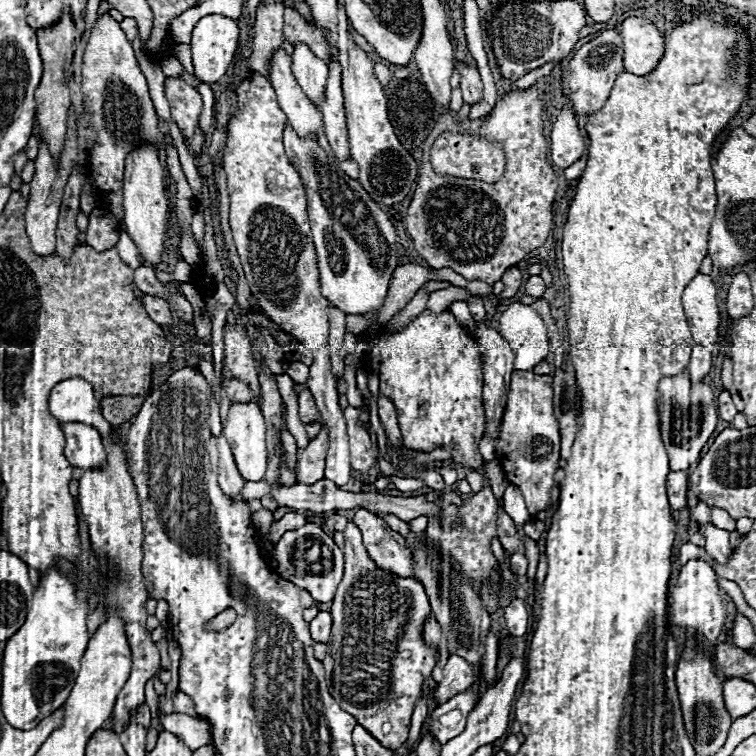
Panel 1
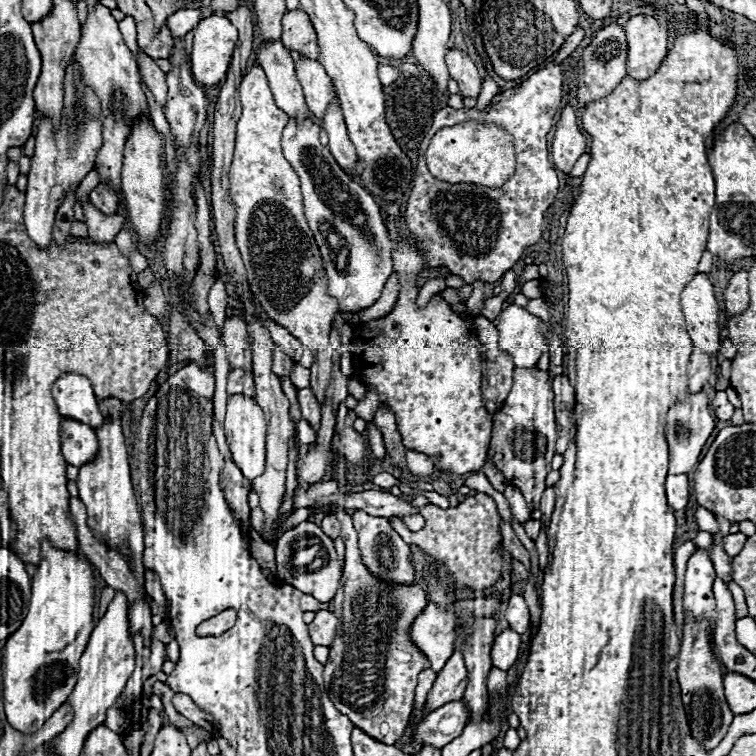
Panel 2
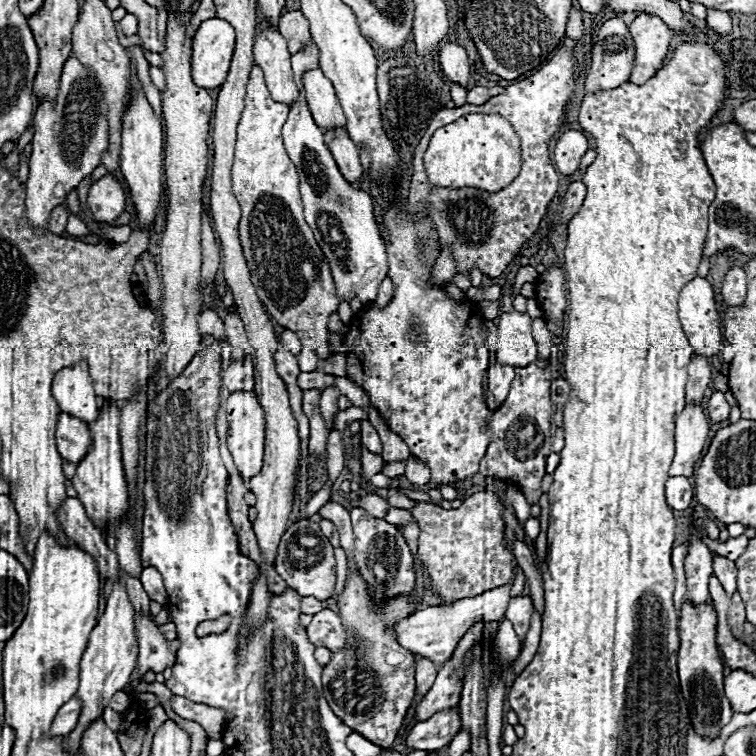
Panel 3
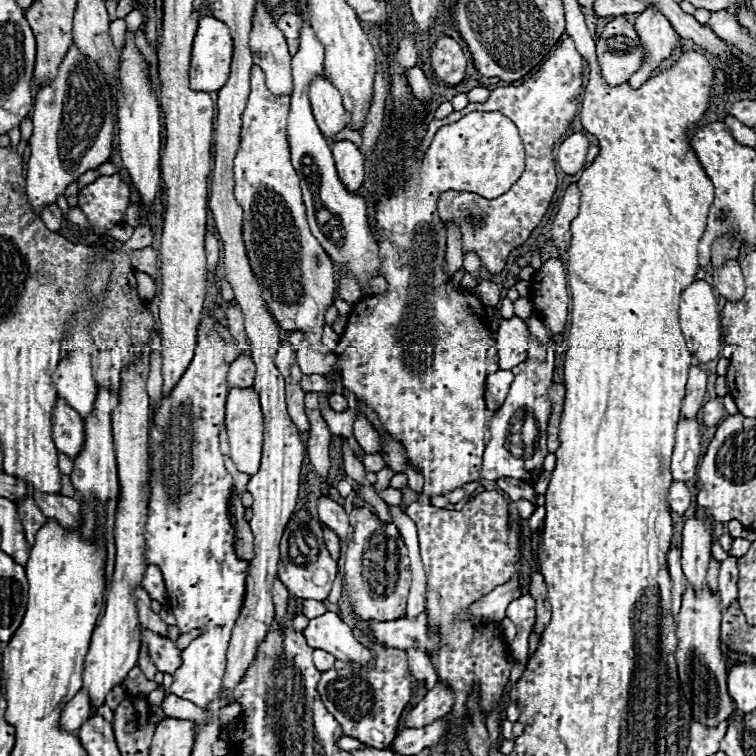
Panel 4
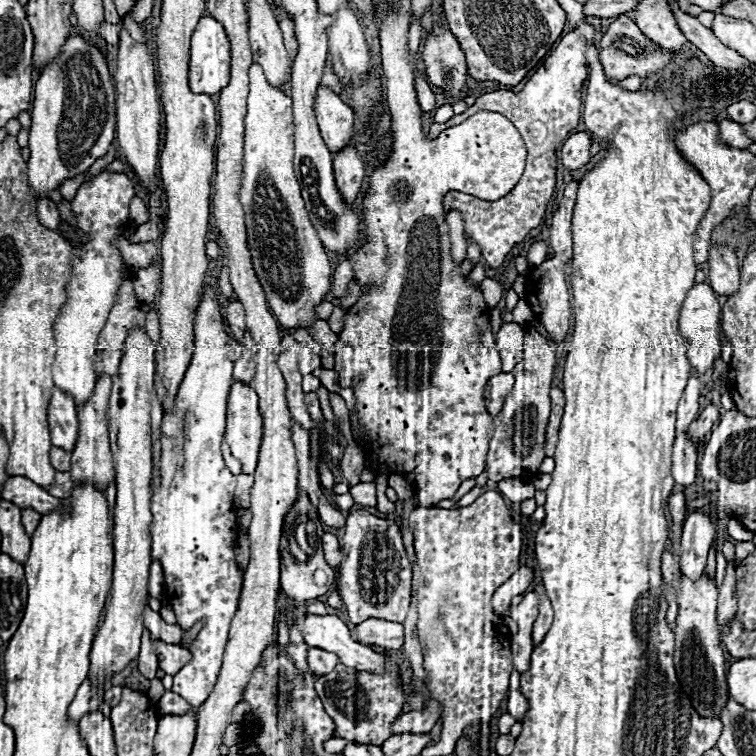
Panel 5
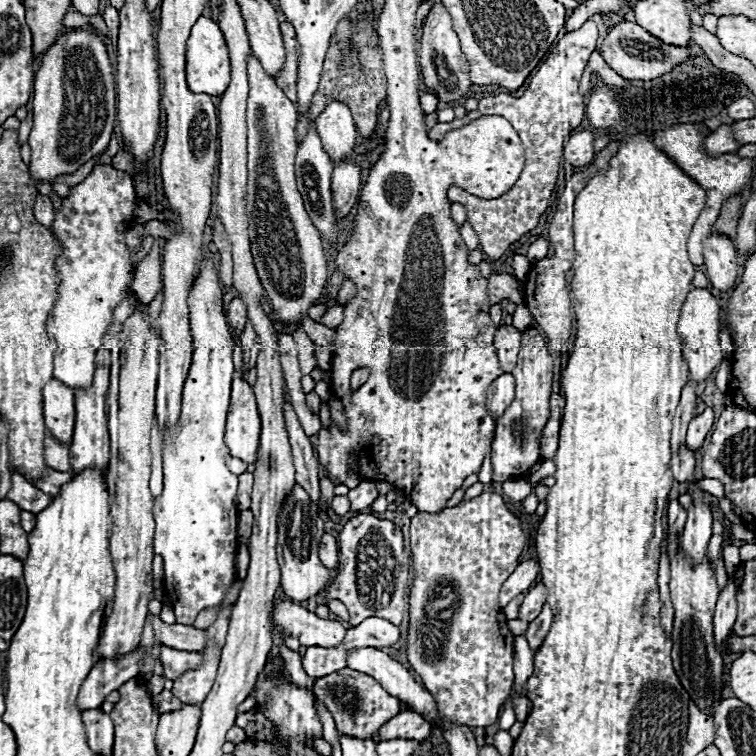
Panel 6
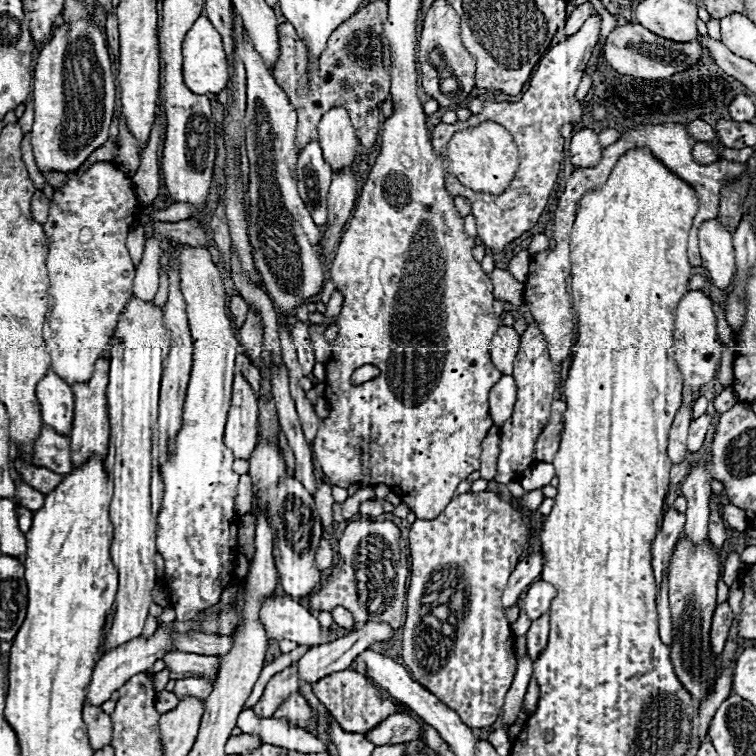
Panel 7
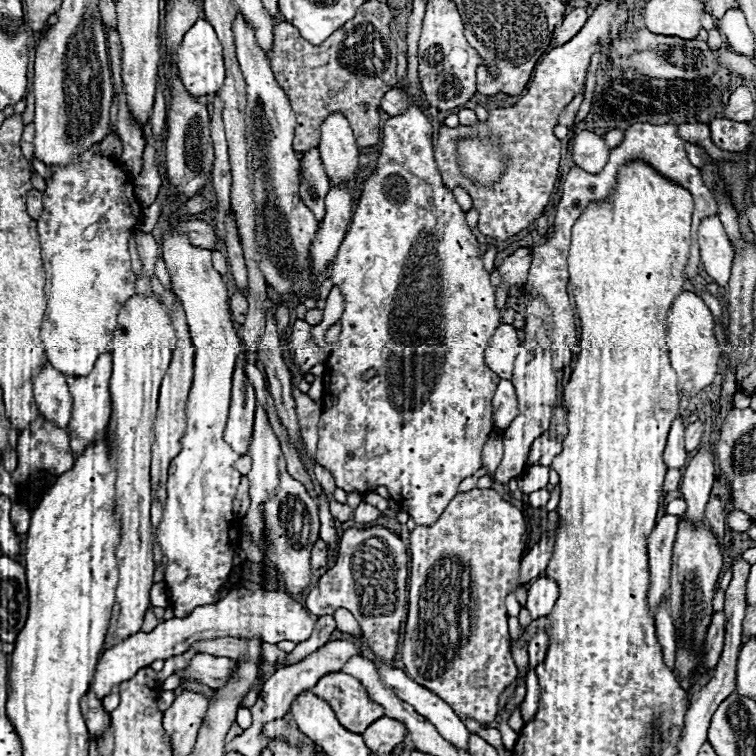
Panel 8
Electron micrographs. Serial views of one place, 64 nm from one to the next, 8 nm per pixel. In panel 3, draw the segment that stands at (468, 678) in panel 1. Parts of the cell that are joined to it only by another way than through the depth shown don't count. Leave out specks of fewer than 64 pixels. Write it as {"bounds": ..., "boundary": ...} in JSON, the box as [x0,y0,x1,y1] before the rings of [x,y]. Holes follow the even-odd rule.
{"bounds":[416,622,483,722],"boundary":[[[483,622],[475,623],[459,641],[452,658],[442,666],[442,670],[438,670],[438,678],[434,686],[418,704],[418,710],[416,710],[418,722],[430,718],[434,712],[442,708],[458,706],[460,694],[462,694],[462,674],[464,674],[462,660],[464,660],[464,654],[475,643],[475,639],[481,638],[483,628]]]}

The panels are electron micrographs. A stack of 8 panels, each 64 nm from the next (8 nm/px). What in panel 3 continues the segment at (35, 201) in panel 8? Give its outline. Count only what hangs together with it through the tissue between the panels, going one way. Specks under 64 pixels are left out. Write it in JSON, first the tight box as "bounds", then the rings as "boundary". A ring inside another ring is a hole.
{"bounds":[48,204,70,236],"boundary":[[[60,204],[52,210],[50,214],[50,220],[48,220],[48,230],[56,236],[64,234],[66,232],[66,222],[68,222],[68,216],[70,216],[70,210],[66,204]]]}

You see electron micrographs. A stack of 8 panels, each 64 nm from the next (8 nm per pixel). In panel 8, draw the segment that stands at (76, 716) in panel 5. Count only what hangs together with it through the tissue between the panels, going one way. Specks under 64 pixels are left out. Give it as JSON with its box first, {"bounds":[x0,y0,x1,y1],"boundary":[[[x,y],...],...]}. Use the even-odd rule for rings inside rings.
{"bounds":[92,580,314,700],"boundary":[[[244,580],[236,584],[224,600],[218,600],[216,604],[194,608],[194,612],[186,618],[172,618],[166,622],[160,622],[150,634],[138,632],[120,644],[108,648],[102,658],[98,660],[94,682],[92,682],[92,692],[96,694],[98,700],[110,694],[112,686],[118,686],[126,680],[130,680],[138,670],[148,668],[154,660],[168,660],[172,656],[184,654],[188,646],[196,640],[208,640],[208,638],[222,638],[222,636],[232,636],[232,638],[250,638],[258,636],[268,644],[278,644],[282,640],[292,640],[292,642],[306,642],[314,632],[314,620],[310,614],[300,606],[300,602],[292,600],[286,592],[272,592],[272,590],[262,590],[258,584]]]}

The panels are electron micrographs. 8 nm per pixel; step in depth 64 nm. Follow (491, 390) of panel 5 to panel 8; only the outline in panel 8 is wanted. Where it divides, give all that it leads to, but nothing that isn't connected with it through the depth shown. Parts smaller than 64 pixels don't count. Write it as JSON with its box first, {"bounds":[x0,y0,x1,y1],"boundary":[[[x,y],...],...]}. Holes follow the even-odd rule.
{"bounds":[492,380,518,430],"boundary":[[[500,380],[494,396],[492,396],[492,412],[496,428],[504,430],[514,416],[518,416],[518,398],[512,380]]]}

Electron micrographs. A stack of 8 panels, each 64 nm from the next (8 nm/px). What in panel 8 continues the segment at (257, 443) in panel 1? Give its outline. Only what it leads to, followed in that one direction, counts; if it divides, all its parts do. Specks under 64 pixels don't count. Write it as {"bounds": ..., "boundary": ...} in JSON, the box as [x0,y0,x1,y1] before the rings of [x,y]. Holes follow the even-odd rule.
{"bounds":[224,366,256,456],"boundary":[[[236,366],[232,376],[232,404],[230,404],[228,424],[224,430],[224,440],[240,456],[244,456],[250,448],[250,440],[254,432],[254,410],[256,410],[254,388],[248,382],[244,370]]]}

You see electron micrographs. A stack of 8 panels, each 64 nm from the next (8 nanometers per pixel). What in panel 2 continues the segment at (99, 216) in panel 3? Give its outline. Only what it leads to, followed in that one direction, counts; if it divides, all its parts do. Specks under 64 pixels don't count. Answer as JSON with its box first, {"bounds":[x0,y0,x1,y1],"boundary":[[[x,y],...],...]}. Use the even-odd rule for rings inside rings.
{"bounds":[90,184,120,214],"boundary":[[[98,184],[92,194],[90,194],[90,202],[104,214],[116,214],[116,210],[120,208],[118,204],[118,194],[106,186],[106,184]]]}

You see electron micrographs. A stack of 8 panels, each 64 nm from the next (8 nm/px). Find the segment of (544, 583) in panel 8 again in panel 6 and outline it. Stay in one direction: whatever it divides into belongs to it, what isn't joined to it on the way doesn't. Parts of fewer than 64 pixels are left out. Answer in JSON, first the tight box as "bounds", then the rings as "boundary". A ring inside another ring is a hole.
{"bounds":[518,584,548,622],"boundary":[[[542,584],[528,590],[528,594],[526,594],[526,598],[524,598],[524,602],[522,602],[520,610],[518,610],[518,620],[532,622],[540,614],[540,610],[542,610],[542,606],[546,602],[546,596],[548,596],[548,590]]]}

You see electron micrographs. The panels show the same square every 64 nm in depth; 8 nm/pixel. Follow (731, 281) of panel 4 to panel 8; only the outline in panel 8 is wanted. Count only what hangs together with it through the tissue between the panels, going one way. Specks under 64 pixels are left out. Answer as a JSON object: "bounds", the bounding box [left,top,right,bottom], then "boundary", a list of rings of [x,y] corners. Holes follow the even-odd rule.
{"bounds":[698,216,734,286],"boundary":[[[712,216],[700,222],[698,244],[700,244],[704,270],[710,274],[710,278],[714,278],[718,286],[726,286],[730,280],[734,248],[718,216]]]}

